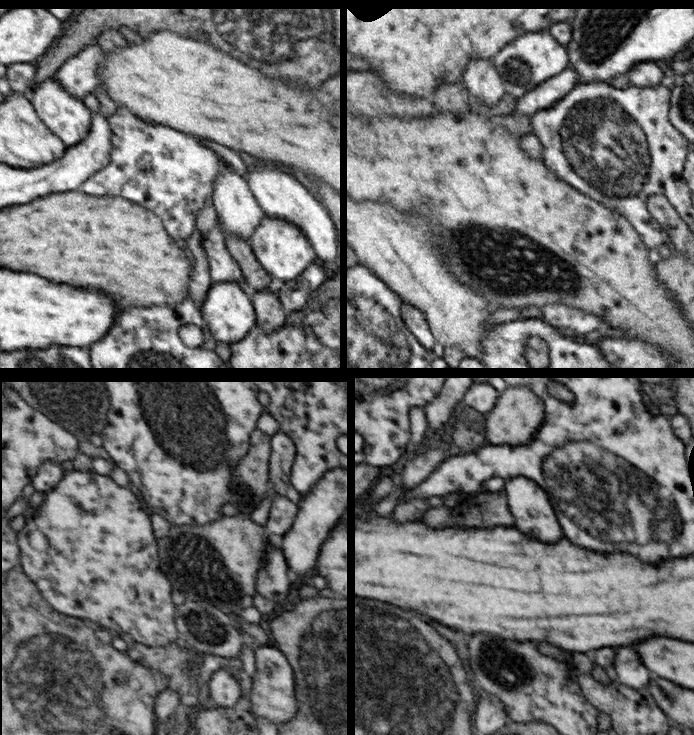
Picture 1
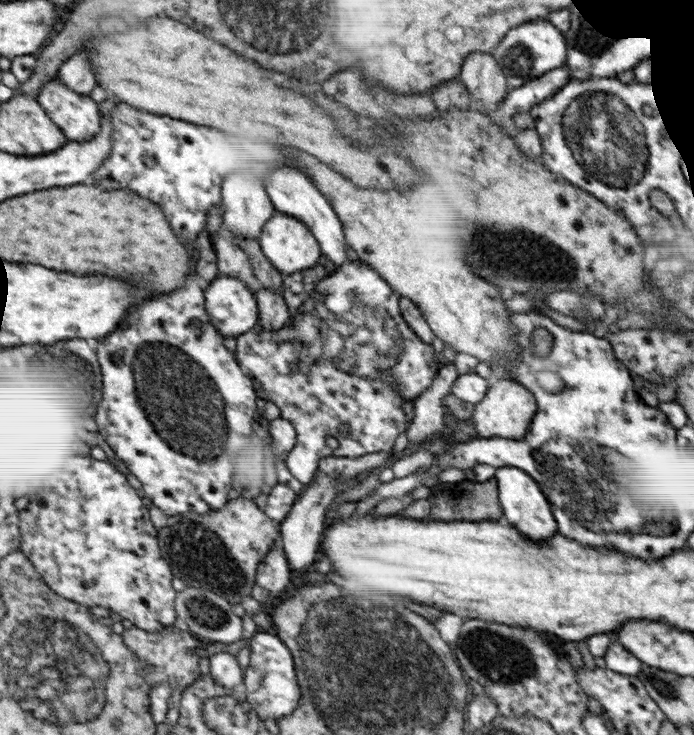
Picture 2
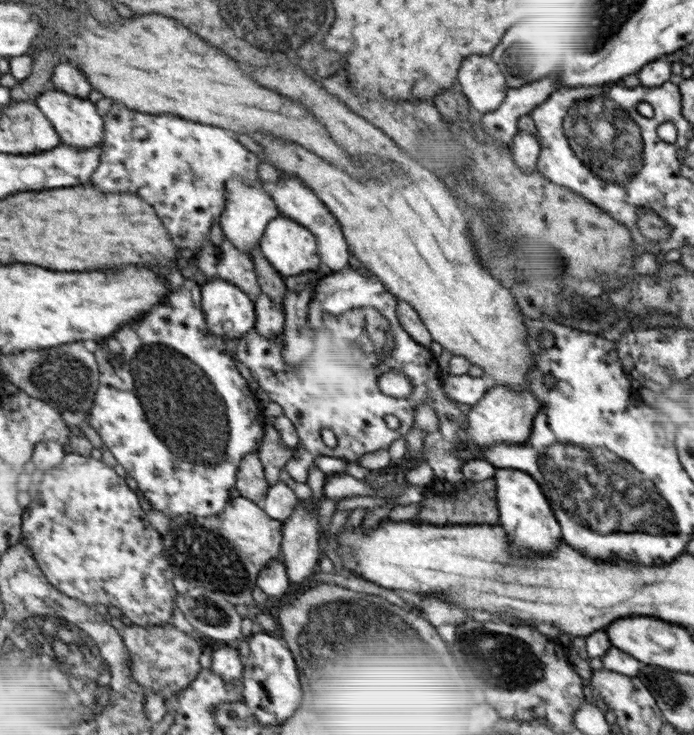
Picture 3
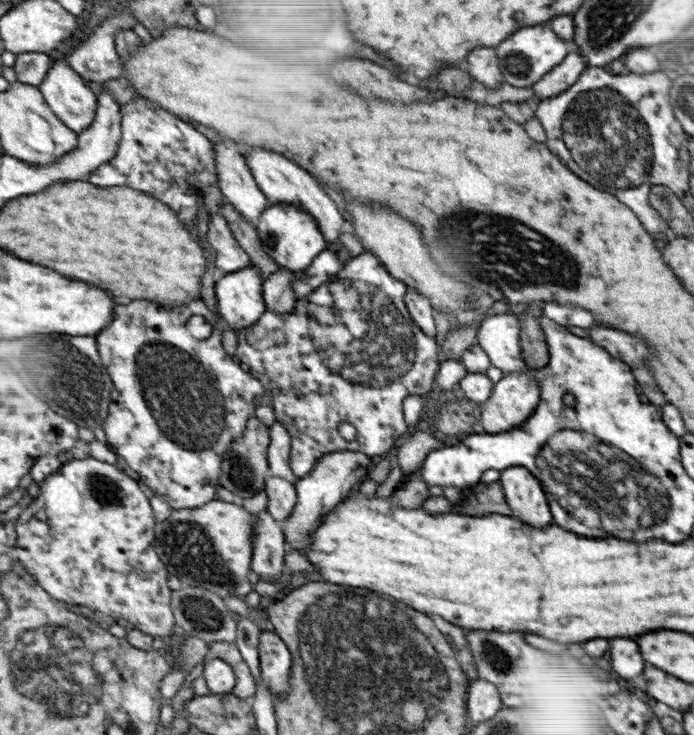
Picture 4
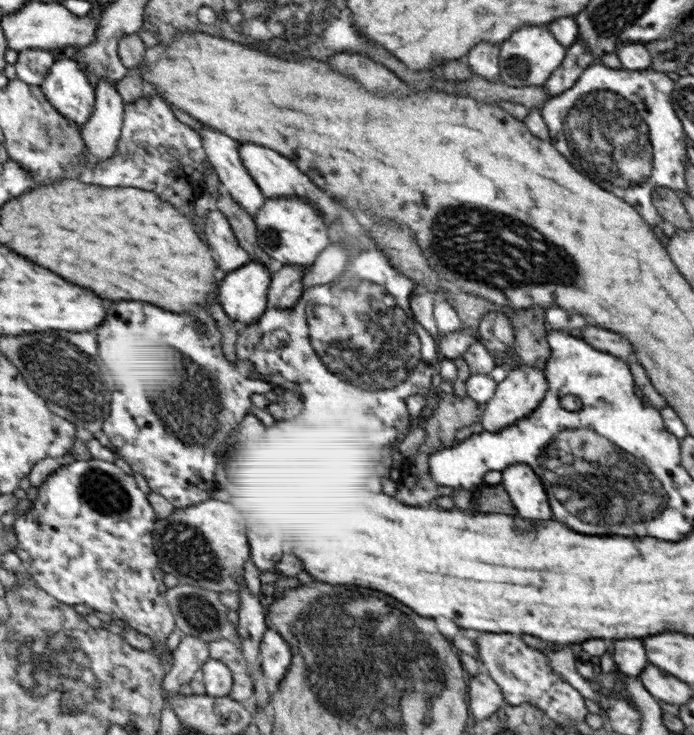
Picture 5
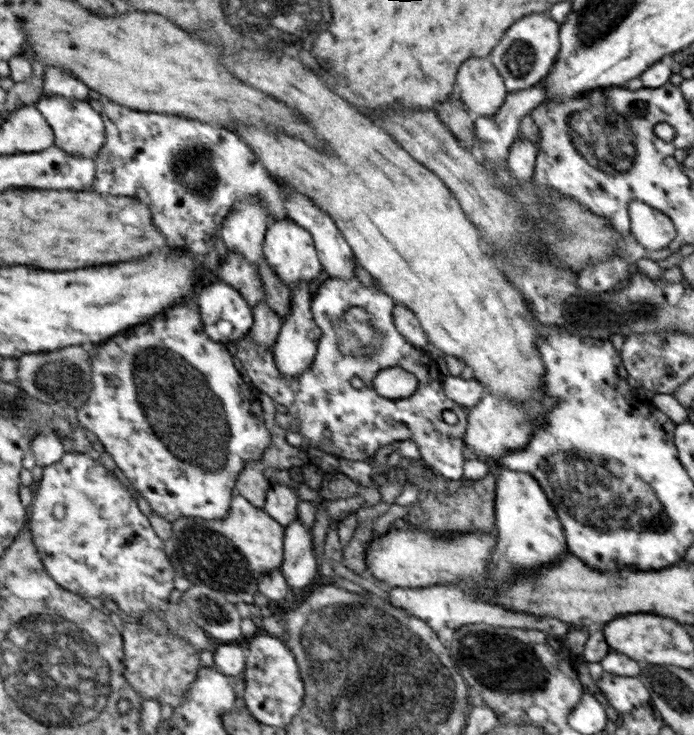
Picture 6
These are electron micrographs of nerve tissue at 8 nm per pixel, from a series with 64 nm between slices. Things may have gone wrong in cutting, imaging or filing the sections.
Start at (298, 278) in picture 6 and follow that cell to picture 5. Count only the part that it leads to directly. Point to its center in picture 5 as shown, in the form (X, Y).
(292, 230)

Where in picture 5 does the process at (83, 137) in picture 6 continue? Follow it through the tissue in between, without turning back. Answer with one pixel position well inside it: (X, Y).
(68, 88)

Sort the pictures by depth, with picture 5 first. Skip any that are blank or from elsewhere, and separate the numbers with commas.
5, 4, 1, 2, 3, 6

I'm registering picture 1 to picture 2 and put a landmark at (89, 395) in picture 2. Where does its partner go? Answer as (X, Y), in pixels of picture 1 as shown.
(90, 409)

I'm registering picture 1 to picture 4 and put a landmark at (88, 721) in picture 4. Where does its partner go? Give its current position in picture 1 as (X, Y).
(89, 734)

